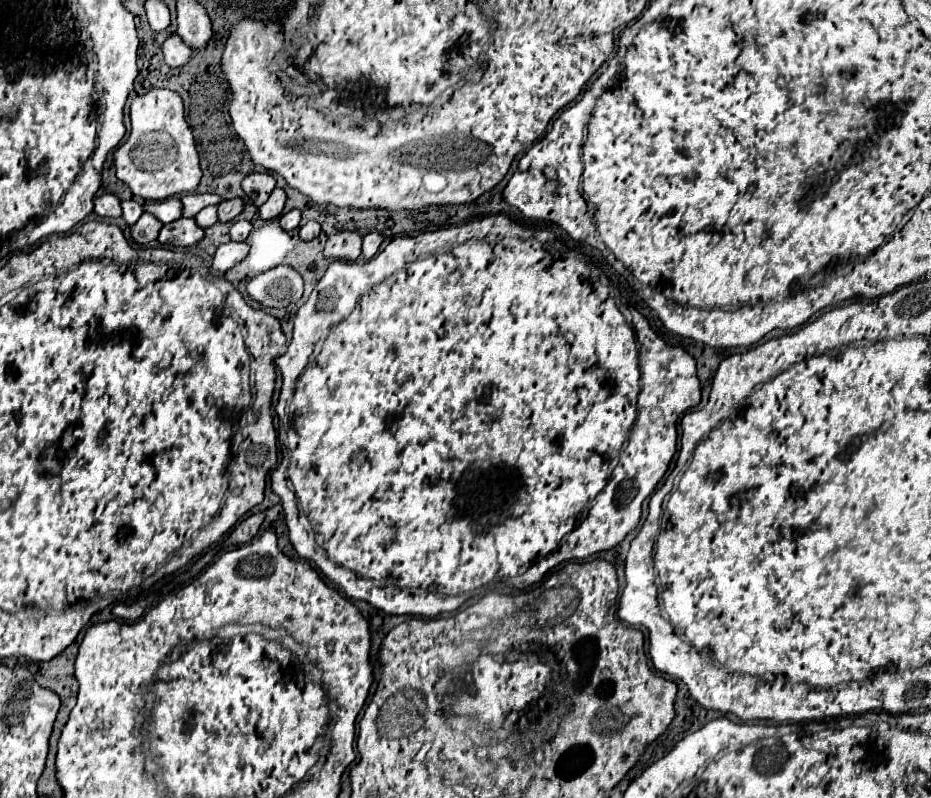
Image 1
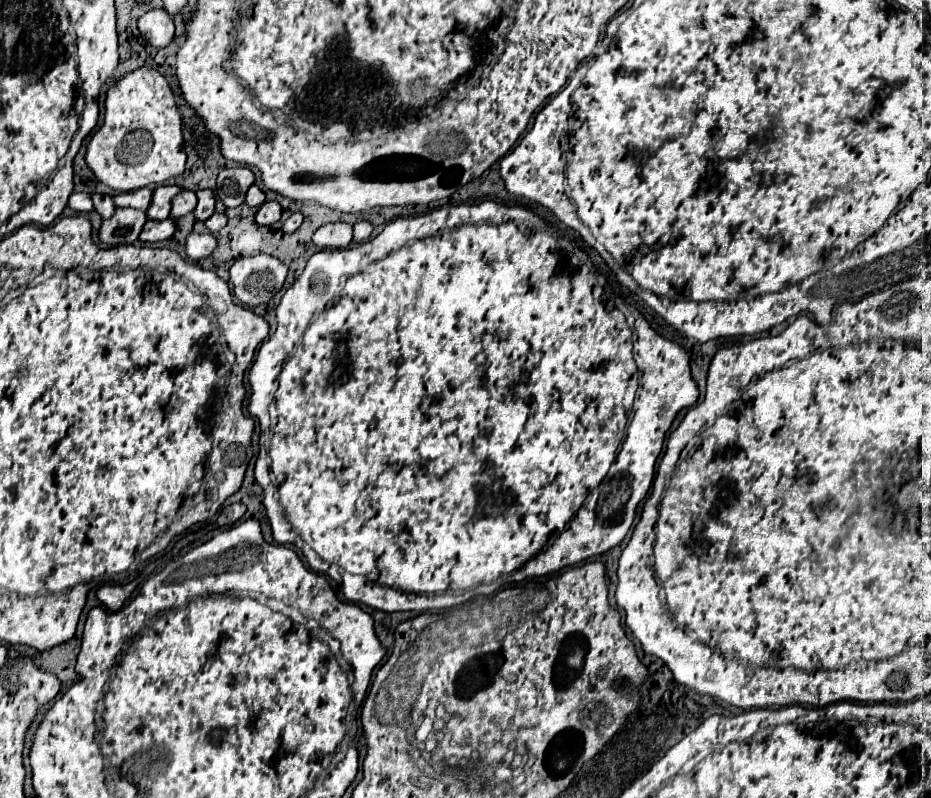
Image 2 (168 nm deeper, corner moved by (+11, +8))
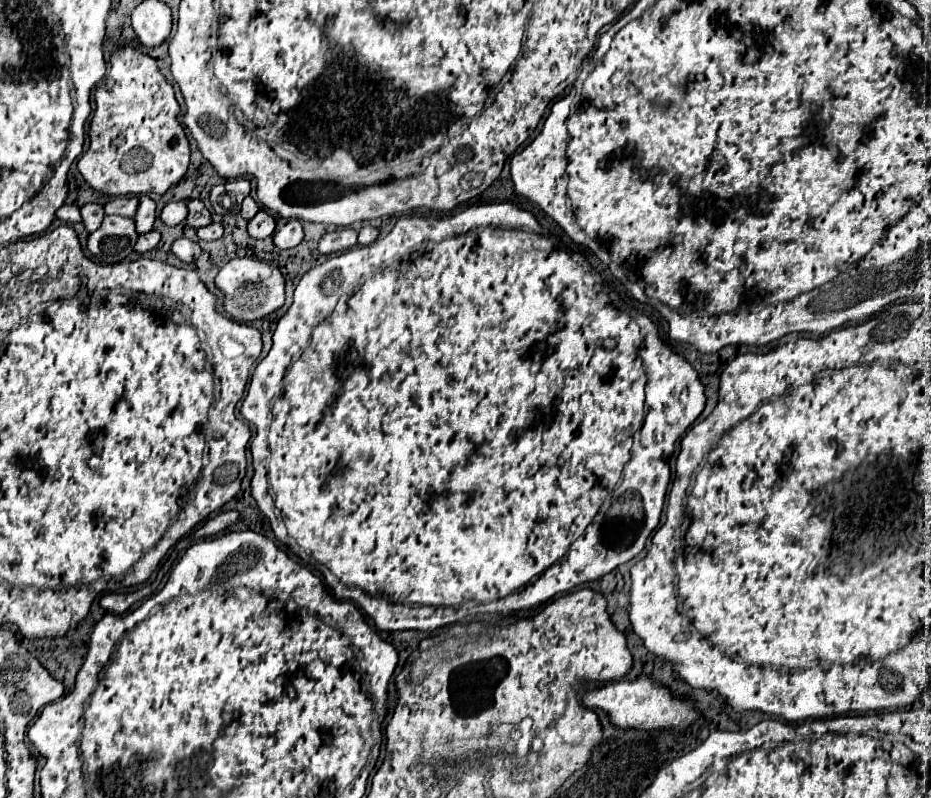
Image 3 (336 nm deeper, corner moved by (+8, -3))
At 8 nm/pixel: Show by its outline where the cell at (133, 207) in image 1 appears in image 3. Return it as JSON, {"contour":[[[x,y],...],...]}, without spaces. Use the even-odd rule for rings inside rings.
{"contour":[[[87,203],[81,207],[81,217],[83,217],[83,225],[89,233],[97,231],[103,223],[103,217],[105,217],[105,211],[103,211],[103,205],[97,205],[97,203]]]}

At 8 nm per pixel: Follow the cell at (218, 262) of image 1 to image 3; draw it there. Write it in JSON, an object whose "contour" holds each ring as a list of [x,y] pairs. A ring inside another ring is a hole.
{"contour":[[[177,239],[171,247],[171,251],[185,263],[193,263],[199,255],[201,255],[201,247],[199,243],[191,241],[191,239]]]}

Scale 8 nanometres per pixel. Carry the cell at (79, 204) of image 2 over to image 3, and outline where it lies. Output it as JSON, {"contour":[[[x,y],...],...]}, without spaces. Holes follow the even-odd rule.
{"contour":[[[63,205],[57,211],[57,219],[63,219],[65,223],[79,223],[81,221],[81,211],[77,205]]]}

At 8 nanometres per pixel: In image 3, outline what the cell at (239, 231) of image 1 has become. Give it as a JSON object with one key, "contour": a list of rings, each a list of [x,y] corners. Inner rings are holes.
{"contour":[[[211,223],[211,225],[203,227],[203,229],[197,229],[197,235],[199,235],[199,239],[203,239],[203,241],[215,241],[215,239],[221,239],[221,235],[223,235],[223,225]]]}

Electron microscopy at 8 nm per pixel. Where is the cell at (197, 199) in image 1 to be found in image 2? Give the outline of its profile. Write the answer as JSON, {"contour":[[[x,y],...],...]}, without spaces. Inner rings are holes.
{"contour":[[[158,186],[152,192],[152,204],[148,206],[150,220],[164,220],[170,216],[170,200],[180,192],[180,186]]]}

